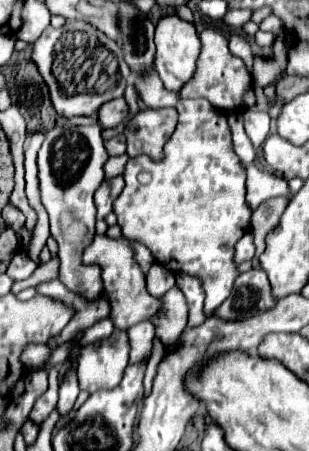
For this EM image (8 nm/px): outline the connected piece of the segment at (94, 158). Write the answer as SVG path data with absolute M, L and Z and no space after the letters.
M56 125L46 133L46 139L38 151L38 179L40 179L40 195L42 205L50 215L50 233L58 241L58 257L60 257L60 281L84 295L86 299L96 299L102 295L100 267L88 267L80 261L80 253L84 245L94 237L96 223L96 205L94 193L104 181L104 163L108 153L104 149L104 141L98 125L80 127L80 125Z

